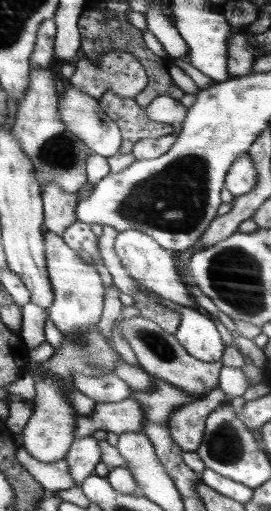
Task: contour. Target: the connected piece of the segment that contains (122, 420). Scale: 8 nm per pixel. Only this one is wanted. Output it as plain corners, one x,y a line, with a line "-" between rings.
136,399
97,403
91,415
76,417
75,440
89,436
98,429
113,431
117,435
127,431
142,432
144,421
146,421
146,413

